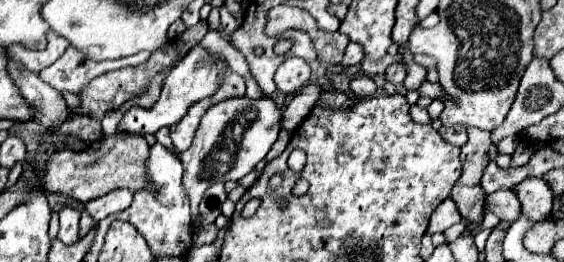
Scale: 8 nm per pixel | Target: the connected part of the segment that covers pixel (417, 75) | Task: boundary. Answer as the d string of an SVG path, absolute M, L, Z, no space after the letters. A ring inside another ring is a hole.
M408 45L403 48L403 59L409 59L409 74L406 76L404 86L407 90L416 90L426 80L427 70L413 61Z

